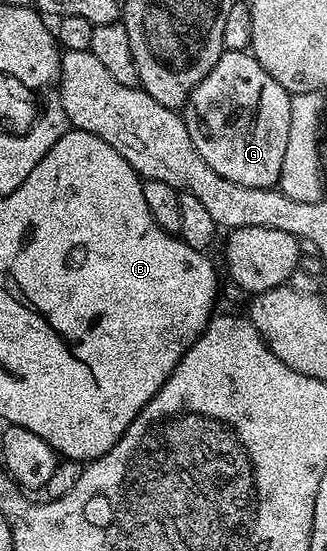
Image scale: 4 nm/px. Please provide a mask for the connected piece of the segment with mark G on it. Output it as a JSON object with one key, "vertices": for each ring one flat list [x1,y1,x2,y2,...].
{"vertices":[[224,51,223,56,193,89,181,114,189,129,189,137,201,157,221,177,246,187,274,188,279,182,281,161,285,161,285,145,289,145,289,117,292,92,286,91,247,51]]}

